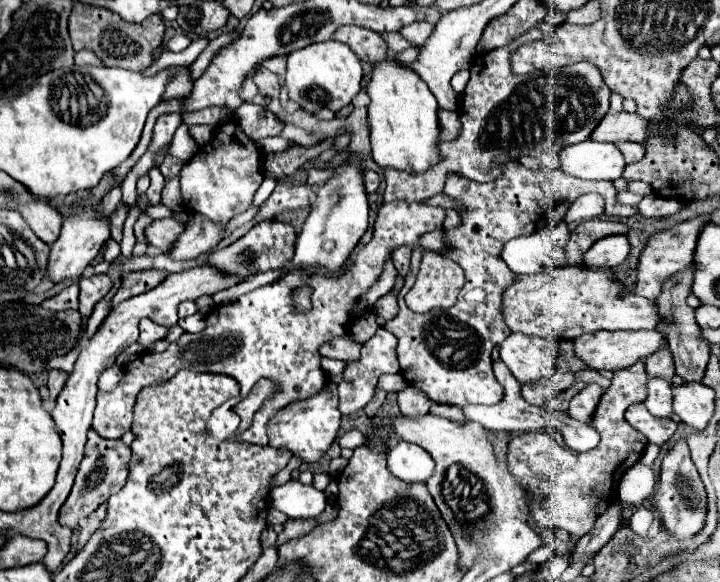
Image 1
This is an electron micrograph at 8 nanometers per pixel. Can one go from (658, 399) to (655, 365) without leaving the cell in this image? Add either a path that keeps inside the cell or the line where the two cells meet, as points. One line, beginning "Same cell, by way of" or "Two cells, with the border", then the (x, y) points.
Two cells, with the border (648, 377), (671, 381)

